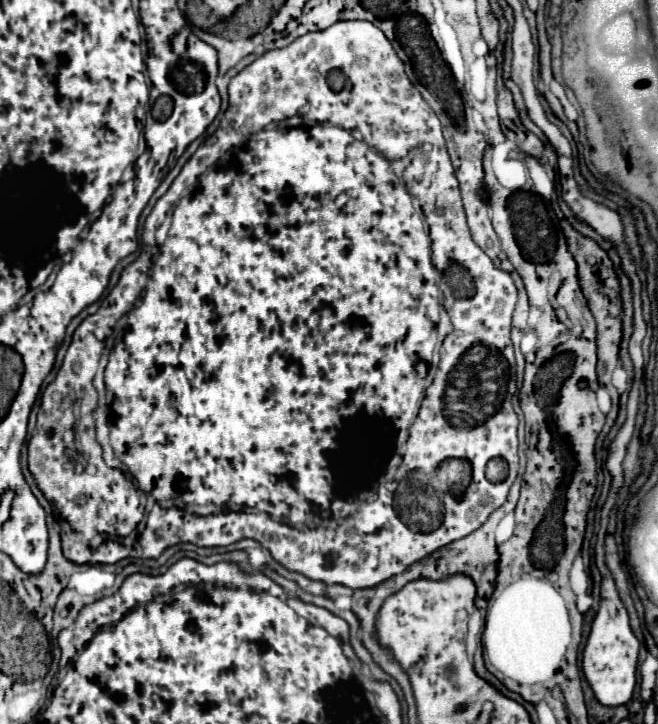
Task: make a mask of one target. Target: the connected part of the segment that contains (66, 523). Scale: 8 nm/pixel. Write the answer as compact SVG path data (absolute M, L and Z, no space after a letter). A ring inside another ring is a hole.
M338 21L336 25L332 25L332 27L324 29L324 31L306 33L304 37L298 37L298 39L296 39L292 45L288 45L288 47L272 49L272 51L264 53L262 57L258 57L254 63L250 63L246 69L242 69L242 71L230 81L230 85L228 85L228 97L230 97L230 99L228 99L230 105L228 105L228 109L226 109L226 113L224 113L224 119L220 121L220 127L218 127L216 133L214 133L214 135L218 137L218 141L216 141L216 153L214 153L214 155L208 155L208 157L214 157L214 159L206 159L206 161L212 161L212 163L199 163L198 161L200 159L198 157L200 153L196 151L182 168L184 169L184 167L188 165L188 177L194 177L190 184L194 185L192 185L190 189L186 189L186 193L180 195L180 201L178 201L178 203L172 203L170 209L168 209L168 207L156 207L155 205L145 221L142 238L144 238L144 235L155 236L156 230L164 222L169 210L173 209L176 205L174 211L172 211L172 225L170 225L170 231L168 231L168 237L166 237L164 245L160 247L158 259L154 261L154 265L152 265L151 262L133 262L124 268L116 287L114 287L112 293L102 301L100 309L98 309L94 315L88 315L88 317L76 327L76 331L74 331L74 335L72 335L72 343L70 343L70 347L68 347L68 351L66 351L64 363L62 363L56 379L46 387L46 391L44 391L44 395L42 395L42 407L40 407L40 413L38 413L38 427L36 427L38 431L36 431L36 435L27 443L28 469L30 469L30 473L34 473L34 479L36 479L36 483L38 483L38 489L44 493L44 497L52 503L54 511L58 513L58 521L60 521L60 529L62 529L60 535L62 535L62 551L64 551L64 557L70 559L70 561L76 563L76 565L86 565L86 563L116 563L116 561L120 561L120 559L124 559L124 557L158 559L158 557L164 553L164 549L168 549L168 547L172 547L172 545L178 545L178 543L192 543L192 545L198 545L198 547L228 547L228 545L232 545L232 543L236 543L236 541L240 541L240 539L254 539L254 541L258 541L262 547L266 547L266 549L270 551L272 559L278 561L280 565L284 565L288 571L302 573L304 577L308 577L308 579L312 579L312 581L322 581L322 583L326 583L326 585L340 583L340 585L346 585L346 587L350 587L350 589L370 589L370 587L376 587L376 585L384 583L386 579L390 579L390 577L394 577L394 575L404 573L412 563L424 559L428 553L432 553L432 551L448 545L450 541L462 539L462 537L466 537L468 533L476 531L476 529L488 519L488 515L506 501L508 491L510 491L510 487L512 487L512 483L514 483L514 479L516 479L516 473L518 473L518 415L514 413L514 407L512 407L512 397L514 397L514 393L516 393L516 359L514 359L514 347L512 347L512 341L510 341L510 321L512 321L512 313L514 313L514 307L516 307L518 293L516 293L516 287L514 287L512 277L510 277L506 271L498 269L498 267L494 265L494 261L474 243L474 239L472 239L472 235L470 235L470 229L468 229L468 223L466 223L464 209L462 209L462 199L460 199L460 189L458 189L458 179L456 179L455 176L455 169L452 167L452 161L450 161L448 151L446 151L446 141L444 141L444 137L442 137L440 119L436 117L436 113L432 111L432 107L424 101L424 97L420 95L420 91L412 85L412 81L406 77L406 73L404 73L404 63L402 63L400 57L396 55L392 43L386 39L386 35L384 35L376 25L372 25L370 21ZM328 69L342 69L342 71L344 71L344 75L346 75L346 87L344 87L342 91L332 91L332 89L326 85ZM296 115L302 115L302 117L306 117L308 121L314 121L316 125L306 125L306 123L302 123L302 125L290 125L288 121L290 121L292 117L296 117ZM274 121L278 121L278 123L276 123L276 133L260 133L260 129L266 129L266 127L270 129L270 125L274 125ZM350 129L364 131L364 139L362 139L362 141L354 139L352 133L350 133ZM398 149L402 149L402 151L400 151L400 159L406 161L406 169L404 169L402 179L398 179L398 177L394 175L392 167L390 167L390 161L392 161L392 159L398 159ZM122 315L126 315L126 327L124 327L124 331L114 339L114 345L112 345L110 357L108 357L108 365L106 365L106 373L104 373L106 403L108 403L108 411L110 411L110 417L108 417L110 447L112 447L116 459L120 459L120 461L128 467L128 475L138 481L140 489L154 493L156 501L182 503L180 507L188 507L188 505L216 505L216 507L222 509L222 511L224 511L224 507L232 507L232 509L250 507L250 509L264 511L264 513L224 513L224 515L198 517L198 515L186 513L184 509L176 509L176 507L174 507L174 509L160 509L160 507L156 505L156 509L146 515L144 497L142 497L142 493L138 491L136 483L134 483L128 475L120 473L118 469L106 467L106 463L100 459L100 449L96 449L96 453L92 451L92 457L86 461L82 473L76 473L74 469L66 469L66 471L70 471L70 473L64 471L64 456L66 450L66 445L63 440L64 425L62 425L62 409L60 409L60 403L56 403L56 401L62 401L62 399L66 397L66 391L80 391L80 363L74 363L74 361L80 361L80 359L70 359L70 357L80 357L80 349L104 349L104 339L112 333L112 327L116 325L116 321L118 321ZM494 457L502 457L502 459L506 459L508 465L510 465L508 479L502 481L502 483L490 483L490 481L486 479L486 463L488 463L490 459L494 459ZM448 459L466 459L466 461L470 461L470 465L472 465L472 481L470 481L470 485L468 485L468 491L464 491L464 495L462 495L460 499L456 499L456 495L452 495L452 493L450 493L448 497L444 497L446 493L442 493L444 517L442 517L442 523L440 523L438 527L428 527L428 529L426 529L424 523L422 523L422 519L420 519L420 511L418 511L418 521L412 521L410 525L408 525L408 523L402 523L400 517L396 515L394 507L392 507L392 499L394 499L394 491L396 491L398 483L400 483L412 469L424 469L424 473L432 473L432 471L436 471L436 469L438 469L444 461L448 461ZM334 499L342 499L342 501L348 501L350 505L358 507L358 509L354 509L352 515L344 517L344 521L342 521L342 525L340 525L338 529L322 529L322 527L320 527L320 529L296 531L294 527L276 523L276 521L272 521L272 519L268 517L268 515L276 515L276 507L280 509L280 513L278 513L280 519L286 519L286 517L288 517L288 509L300 509L300 505L302 505L302 509L306 509L306 505L308 505L308 511L312 511L312 509L314 509L314 511L320 511L322 507L330 507ZM142 521L146 521L146 523L144 523L144 531L138 533L138 525L140 525Z

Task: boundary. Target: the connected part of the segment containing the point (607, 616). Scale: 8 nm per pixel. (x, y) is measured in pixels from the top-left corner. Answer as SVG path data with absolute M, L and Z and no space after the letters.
M600 551L596 553L596 565L602 573L602 599L600 599L600 609L598 609L594 623L592 623L588 643L584 647L582 671L594 691L594 697L602 705L616 707L616 705L626 705L632 701L632 693L634 693L634 687L637 684L636 676L641 643L632 633L628 611L618 597L618 591L614 587L614 579L604 563L604 553L600 553Z

